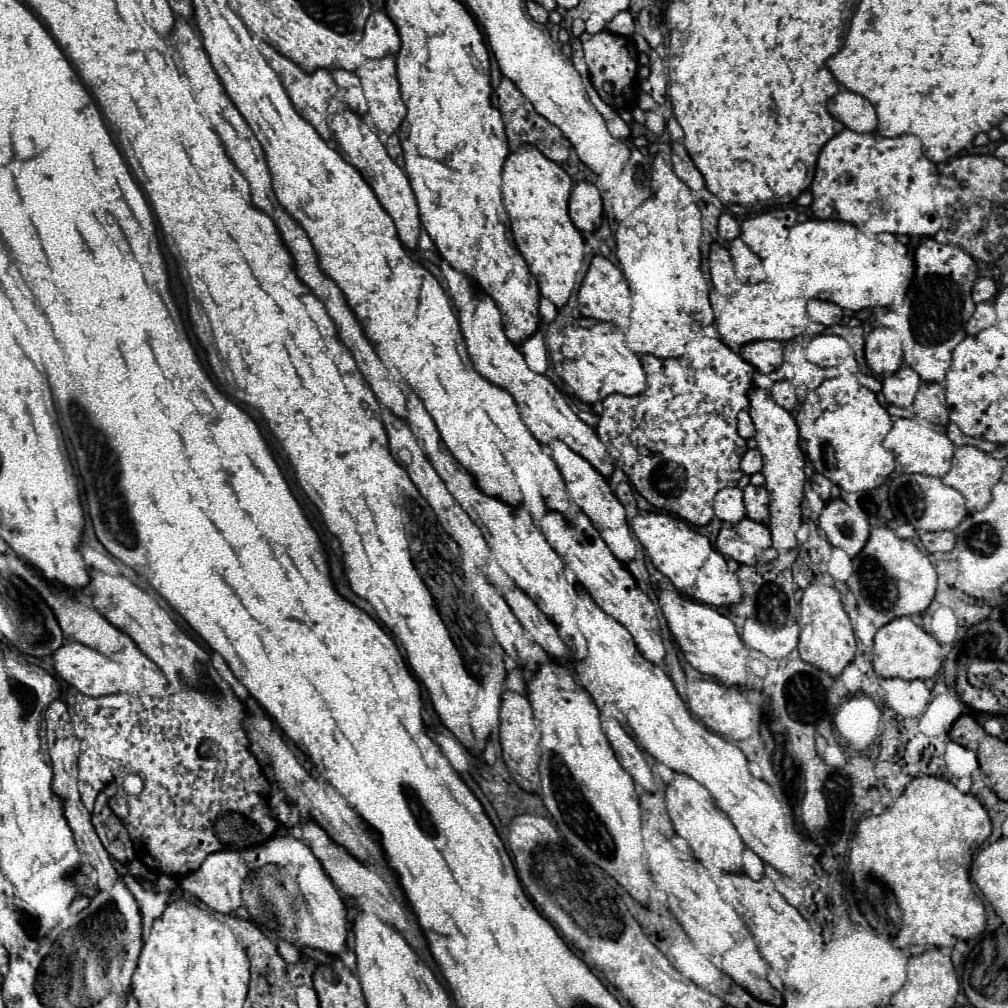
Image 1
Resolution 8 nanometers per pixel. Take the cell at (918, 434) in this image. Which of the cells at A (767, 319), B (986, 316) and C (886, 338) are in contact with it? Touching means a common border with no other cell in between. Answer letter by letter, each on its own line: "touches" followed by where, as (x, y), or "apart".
A: apart
B: apart
C: apart

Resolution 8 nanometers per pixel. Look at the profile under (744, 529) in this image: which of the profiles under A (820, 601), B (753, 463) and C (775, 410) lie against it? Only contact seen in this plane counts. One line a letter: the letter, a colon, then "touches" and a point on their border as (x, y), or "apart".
A: apart
B: apart
C: touches (771, 535)

